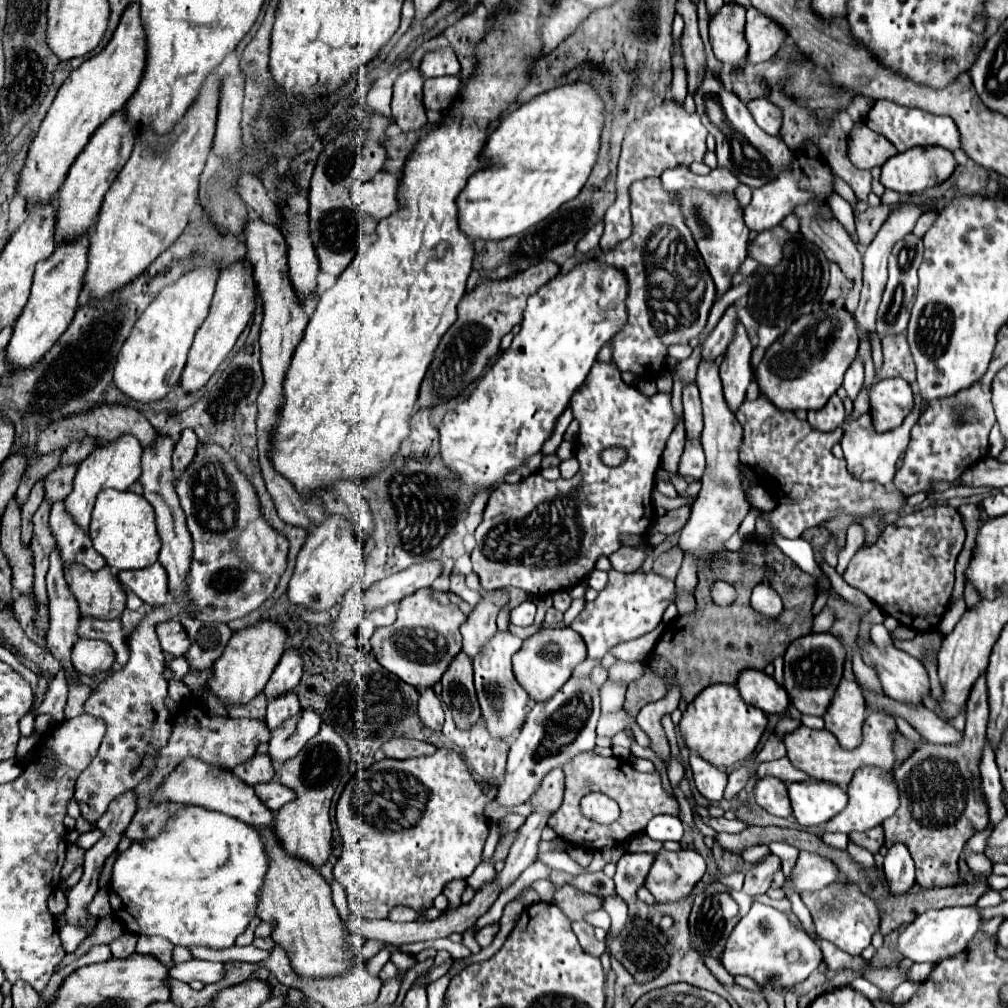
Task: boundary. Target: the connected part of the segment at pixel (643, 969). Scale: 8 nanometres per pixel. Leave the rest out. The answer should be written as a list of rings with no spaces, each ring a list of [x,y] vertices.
[[[632,915],[628,917],[618,937],[608,937],[608,949],[610,949],[610,955],[616,957],[638,983],[648,983],[668,967],[672,945],[668,941],[668,935],[660,927],[656,927],[648,917]]]

